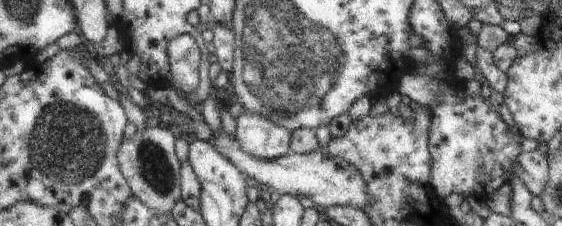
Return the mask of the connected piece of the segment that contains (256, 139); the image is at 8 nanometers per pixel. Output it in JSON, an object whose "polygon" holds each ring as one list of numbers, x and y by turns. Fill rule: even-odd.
{"polygon":[[250,110,237,118,240,145,255,158,274,159,289,153,290,132]]}

